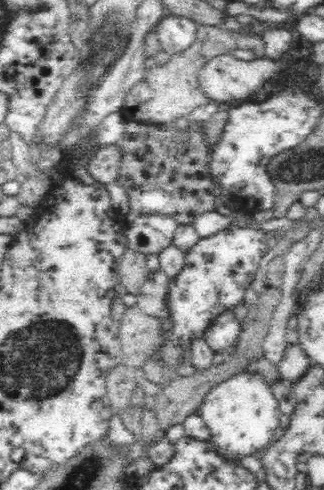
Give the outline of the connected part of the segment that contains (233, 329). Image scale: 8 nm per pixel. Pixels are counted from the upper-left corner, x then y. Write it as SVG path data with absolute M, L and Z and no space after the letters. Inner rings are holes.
M232 312L222 314L205 333L204 342L215 353L224 354L237 345L237 339L242 338L241 328Z

